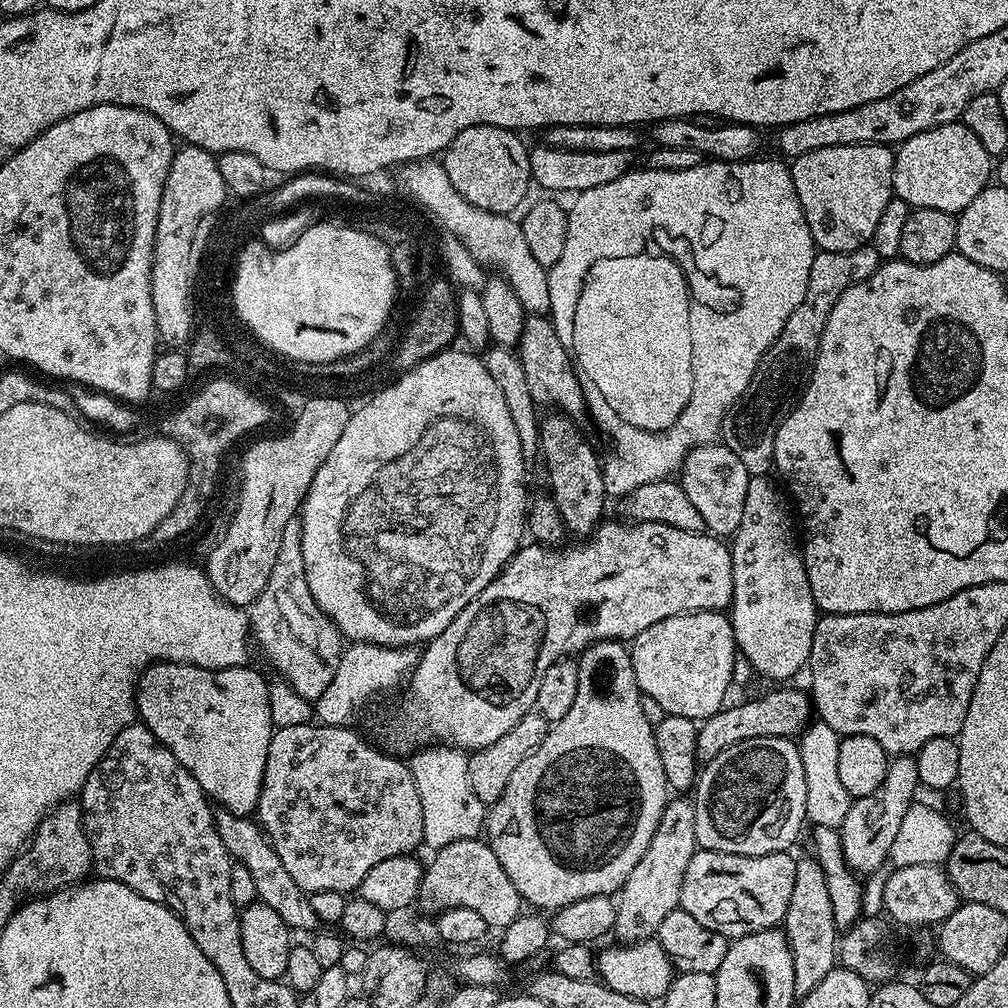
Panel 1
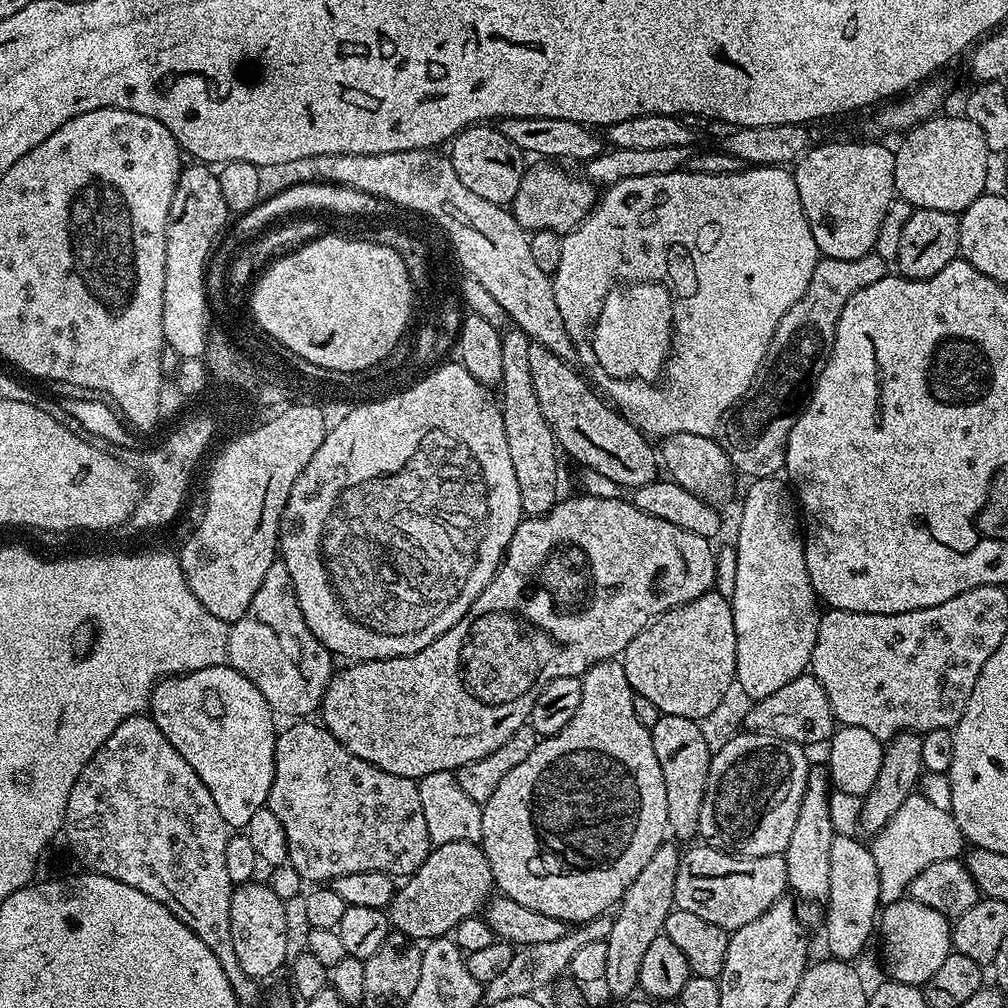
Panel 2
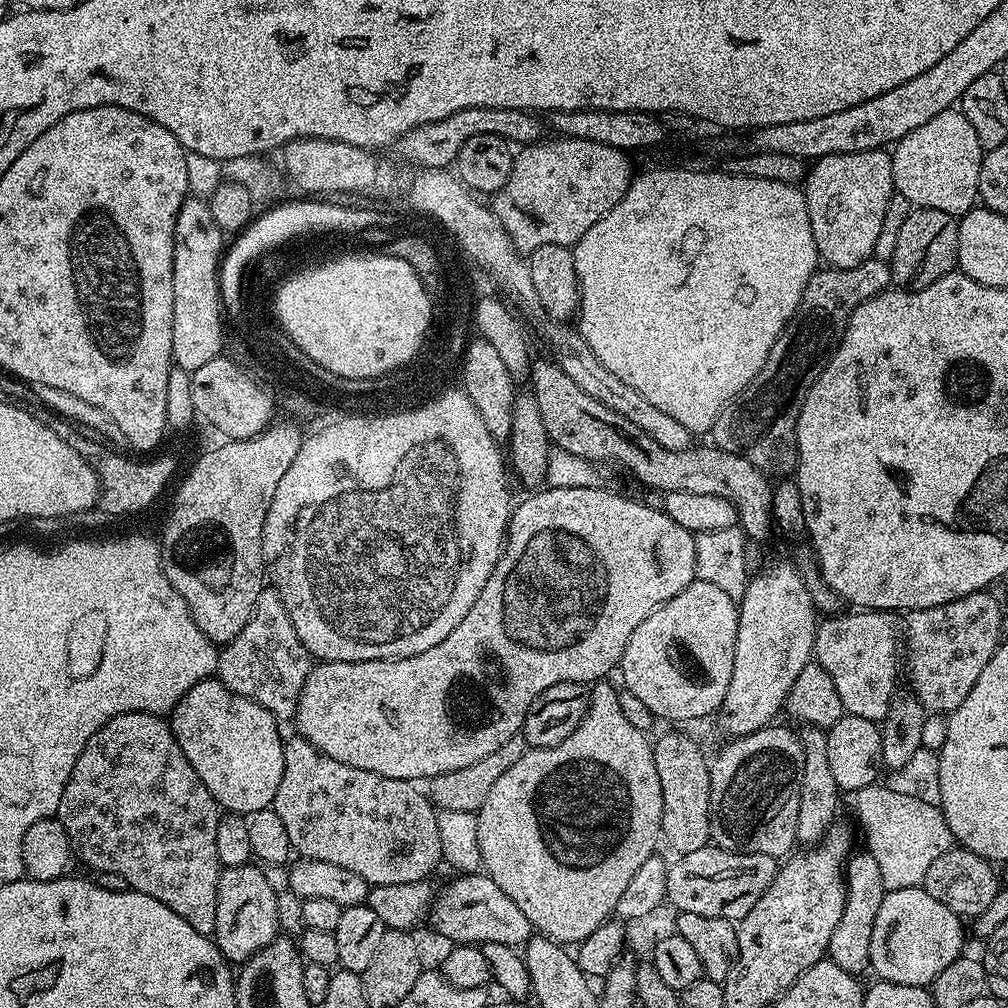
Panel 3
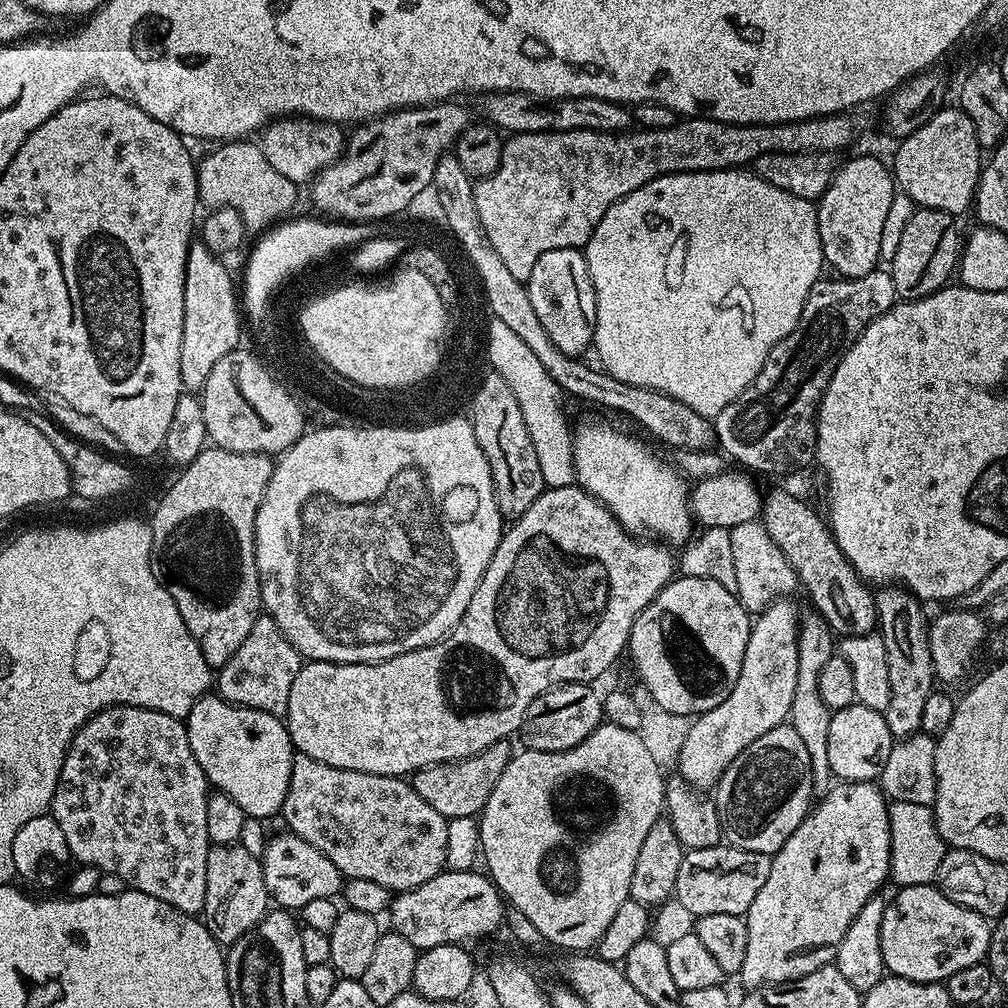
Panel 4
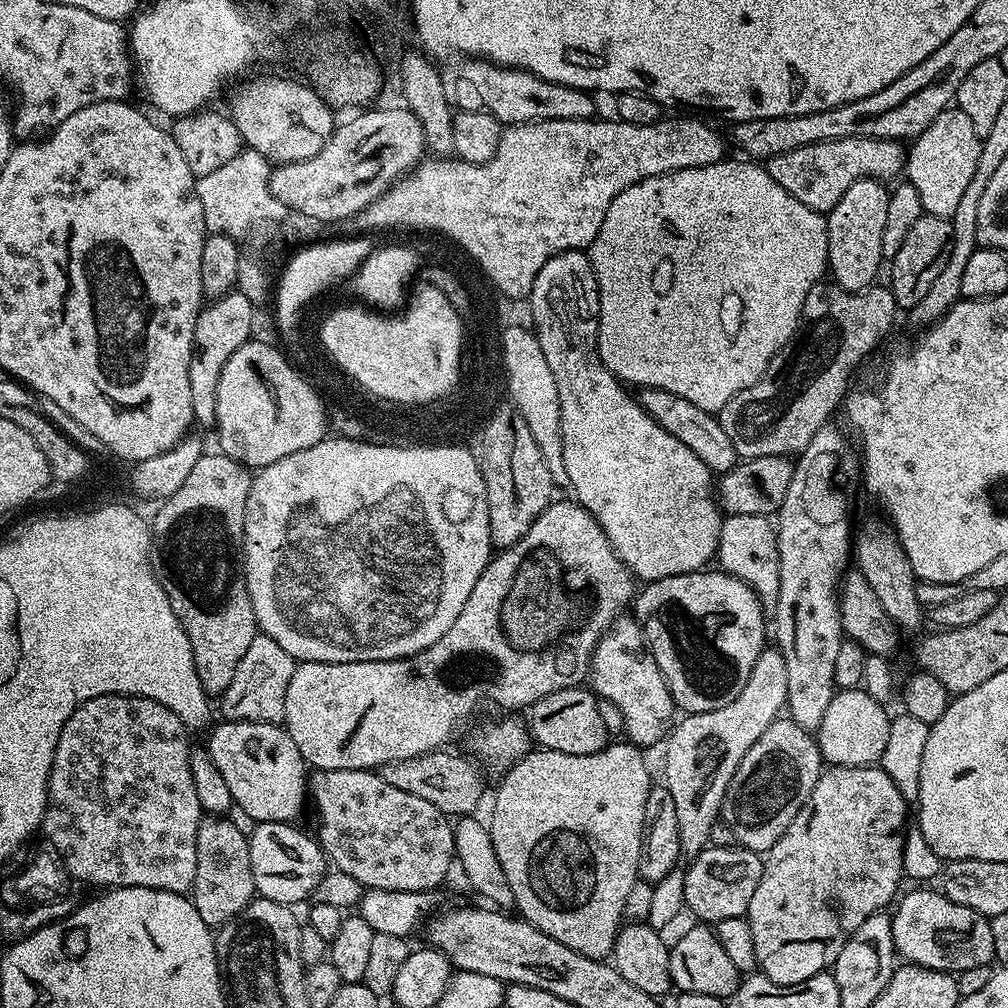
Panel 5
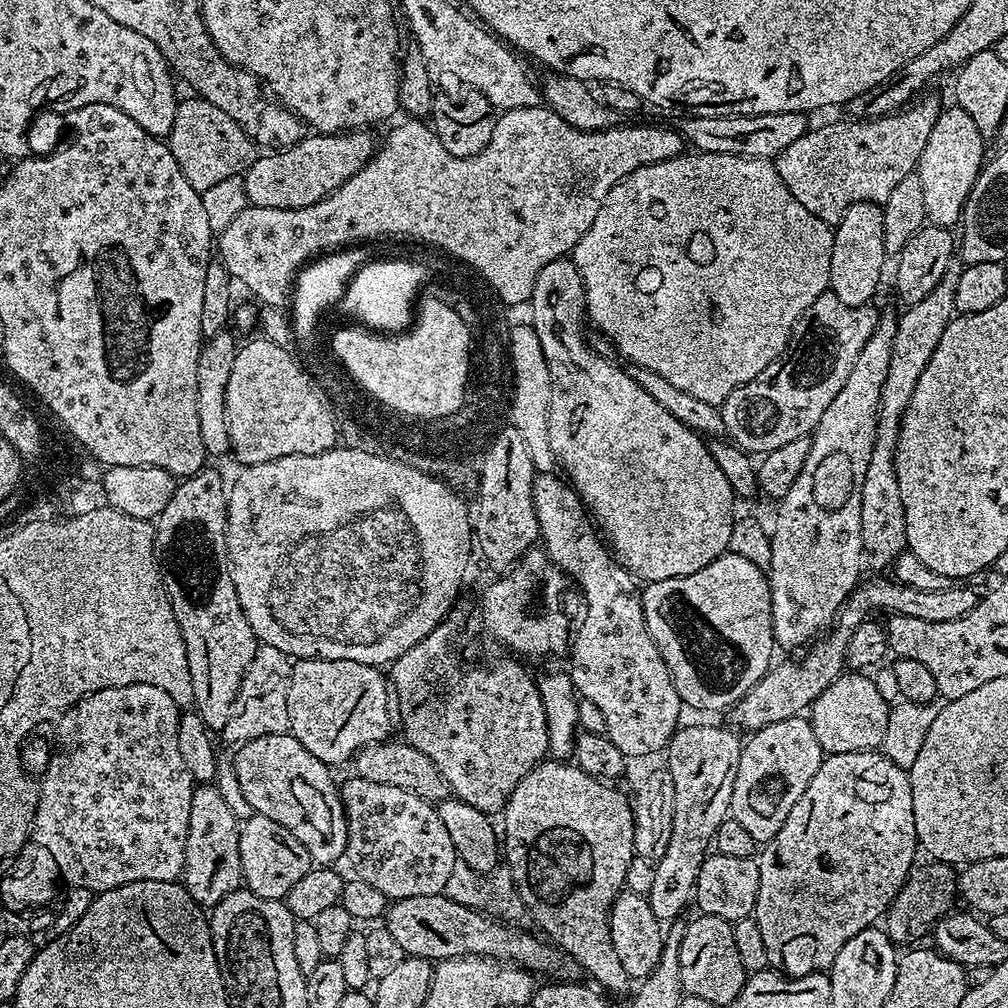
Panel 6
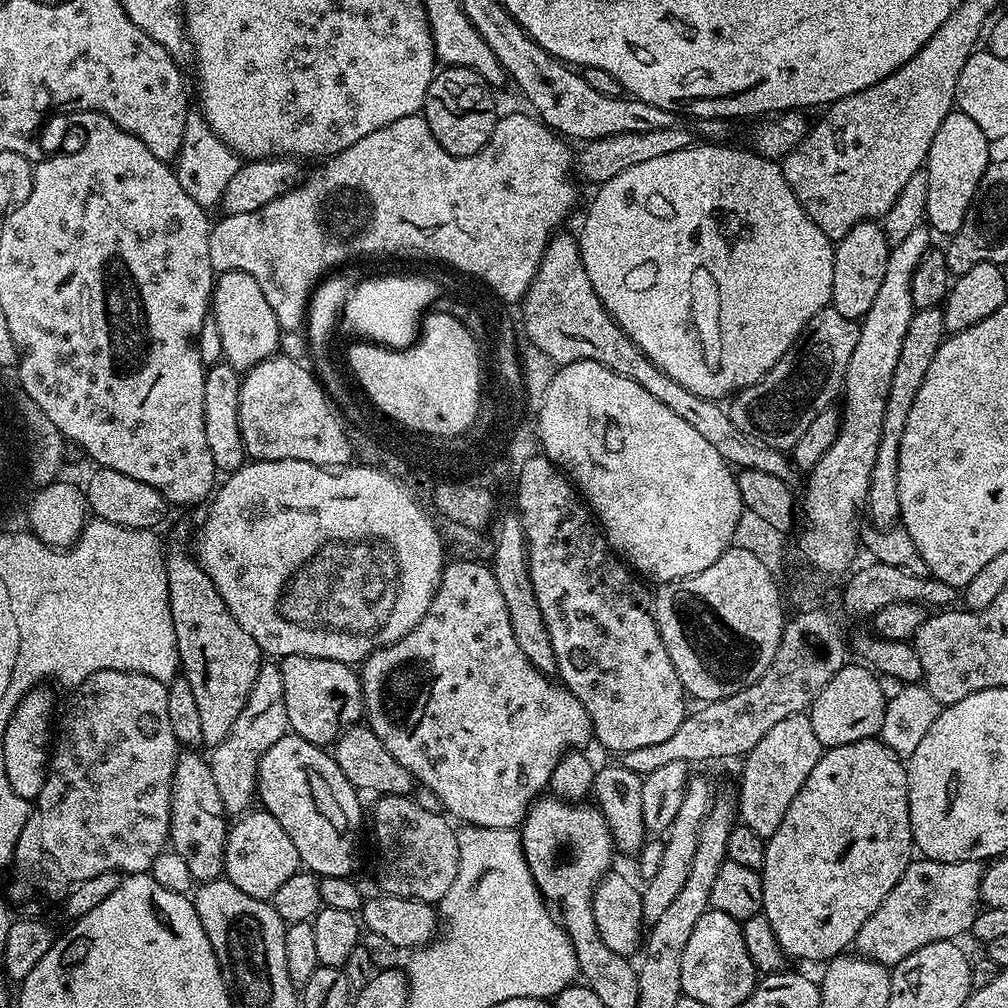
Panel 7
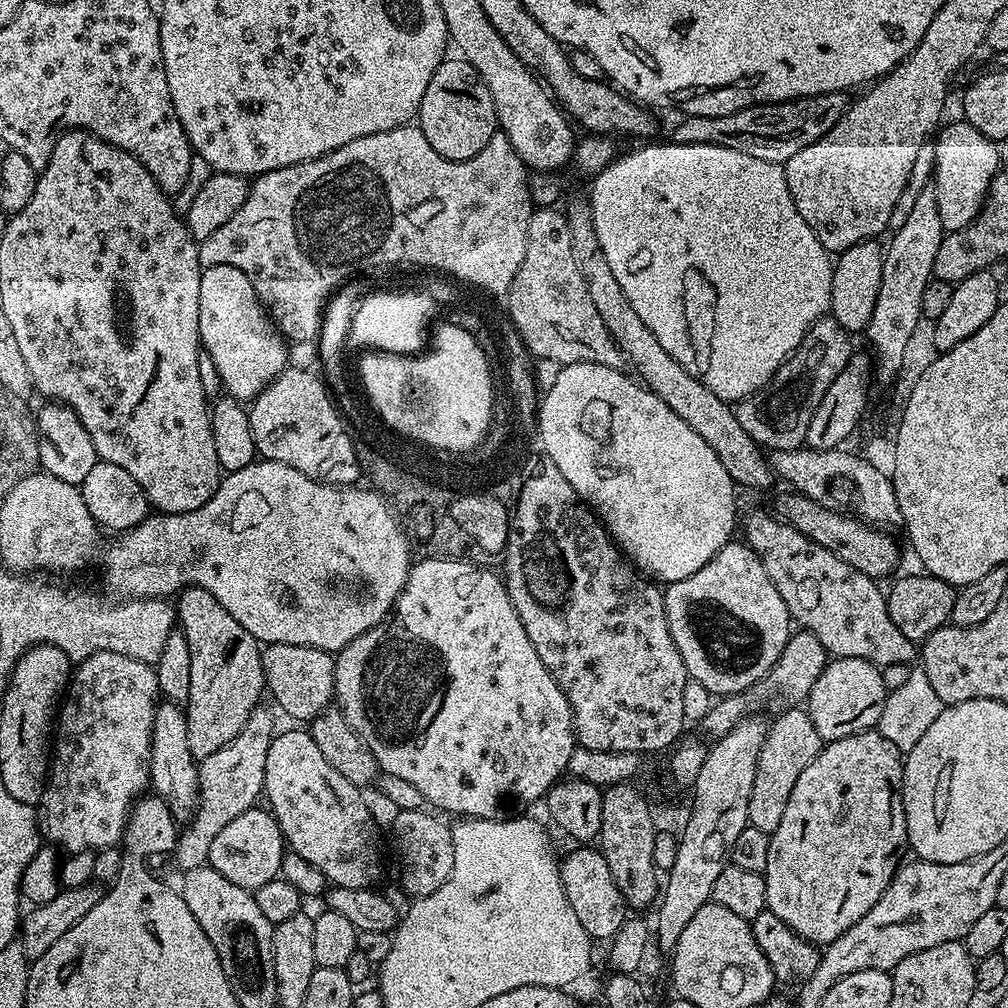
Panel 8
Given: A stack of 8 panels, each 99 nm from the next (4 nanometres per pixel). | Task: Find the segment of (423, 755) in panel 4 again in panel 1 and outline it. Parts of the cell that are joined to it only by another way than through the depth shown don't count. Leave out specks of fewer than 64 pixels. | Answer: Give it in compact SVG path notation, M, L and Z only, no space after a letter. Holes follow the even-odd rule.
M610 520L601 523L600 527L587 537L586 542L565 543L560 546L565 546L565 548L545 546L540 542L528 542L517 548L512 559L504 565L503 572L492 579L490 586L486 586L486 590L482 590L482 594L478 594L478 598L471 600L462 610L462 614L458 614L458 618L454 618L454 622L450 622L450 626L446 626L446 630L442 630L440 636L435 636L433 640L427 641L423 645L416 666L407 677L406 687L399 693L401 696L400 701L396 704L396 713L384 724L384 740L389 744L387 747L393 753L405 754L404 752L408 752L407 754L412 754L421 746L432 741L439 742L444 746L467 750L469 753L486 746L494 746L494 742L498 742L498 738L502 738L502 734L508 733L514 726L518 726L522 717L535 709L538 686L542 686L542 677L546 675L546 670L550 670L550 666L554 666L556 660L579 654L595 644L597 640L631 642L638 634L642 634L642 630L654 626L654 622L662 622L662 618L670 618L683 612L719 612L731 605L734 594L732 549L723 539L704 532L678 530L674 526L658 522L623 522L624 524L619 524L616 520Z

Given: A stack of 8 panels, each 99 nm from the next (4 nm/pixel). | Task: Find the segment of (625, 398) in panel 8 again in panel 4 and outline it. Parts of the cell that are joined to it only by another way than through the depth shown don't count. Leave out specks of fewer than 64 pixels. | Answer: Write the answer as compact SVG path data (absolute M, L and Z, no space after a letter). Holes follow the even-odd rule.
M578 248L546 250L546 254L534 262L534 270L530 270L526 285L530 303L550 341L564 355L583 357L583 352L587 348L589 351L592 344L596 325L594 282L590 282L590 270L586 266L583 251ZM588 420L575 425L572 433L574 470L576 484L589 492L598 502L605 504L614 518L631 535L637 538L651 538L669 546L684 546L694 536L694 521L690 507L690 484L671 463L659 460L642 441L628 432L619 432L612 424L600 420Z

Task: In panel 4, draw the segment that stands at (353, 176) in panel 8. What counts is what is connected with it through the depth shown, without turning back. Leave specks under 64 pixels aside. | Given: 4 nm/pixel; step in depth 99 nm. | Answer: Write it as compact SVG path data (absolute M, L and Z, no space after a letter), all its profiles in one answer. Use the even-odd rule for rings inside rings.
M852 110L847 112L835 112L833 116L815 116L809 120L799 120L793 124L723 124L717 120L705 120L703 118L684 118L674 126L666 126L666 130L629 130L627 132L595 132L594 130L570 130L569 132L518 132L509 135L504 140L502 150L502 162L494 175L486 177L484 180L475 181L474 200L480 204L480 215L484 224L492 236L493 243L500 251L500 256L504 256L508 266L516 276L521 276L525 282L530 278L530 270L534 270L534 262L546 254L546 250L562 250L563 248L583 249L587 244L590 234L594 234L594 226L602 222L602 214L614 206L626 194L638 190L646 182L650 182L656 176L669 176L675 172L713 172L723 168L744 168L745 166L755 165L757 158L762 154L771 152L831 152L839 154L843 148L848 148L856 140L856 135L867 126L868 120L863 116L863 111Z

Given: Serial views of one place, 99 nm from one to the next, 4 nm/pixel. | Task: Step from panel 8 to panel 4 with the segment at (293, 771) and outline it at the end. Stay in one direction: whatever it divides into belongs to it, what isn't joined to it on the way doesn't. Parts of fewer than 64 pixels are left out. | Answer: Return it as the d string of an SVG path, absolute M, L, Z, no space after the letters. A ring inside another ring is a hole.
M206 694L188 711L186 727L190 750L194 750L209 785L234 798L245 817L264 820L283 809L294 749L287 723L281 717L240 708L219 694Z

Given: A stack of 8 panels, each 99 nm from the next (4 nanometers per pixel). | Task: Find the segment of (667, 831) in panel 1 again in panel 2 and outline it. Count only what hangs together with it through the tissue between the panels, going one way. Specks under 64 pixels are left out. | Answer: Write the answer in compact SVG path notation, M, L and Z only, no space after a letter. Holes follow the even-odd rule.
M666 842L658 850L654 850L654 858L646 862L642 874L634 878L634 882L626 890L624 899L620 901L613 915L613 925L608 939L604 941L606 946L606 972L602 981L603 987L608 987L608 992L615 998L628 998L640 987L640 971L642 970L642 958L646 958L646 950L650 950L650 942L662 935L666 918L672 913L676 895L674 894L674 882L678 878L678 866L680 865L681 849L676 849L675 843Z

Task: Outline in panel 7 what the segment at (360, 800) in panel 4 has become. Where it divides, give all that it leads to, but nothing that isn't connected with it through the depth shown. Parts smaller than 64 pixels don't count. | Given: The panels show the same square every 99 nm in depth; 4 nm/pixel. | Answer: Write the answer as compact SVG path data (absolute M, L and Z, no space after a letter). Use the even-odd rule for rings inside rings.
M411 795L406 796L380 796L377 804L372 808L372 836L376 839L376 880L380 883L379 891L386 896L397 896L398 898L414 898L430 905L435 905L444 897L446 890L450 890L450 885L454 883L454 874L458 874L459 848L457 829L448 825L450 823L447 815L430 810L422 810L418 802Z

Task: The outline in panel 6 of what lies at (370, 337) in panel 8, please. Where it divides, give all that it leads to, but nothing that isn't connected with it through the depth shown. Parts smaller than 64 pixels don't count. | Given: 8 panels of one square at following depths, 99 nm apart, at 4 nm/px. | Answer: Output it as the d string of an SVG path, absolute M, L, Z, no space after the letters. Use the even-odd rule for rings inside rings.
M383 258L373 259L363 264L356 271L356 277L348 283L342 309L344 308L346 315L356 319L353 321L359 322L369 330L375 330L380 334L399 334L413 323L414 309L421 295L420 287L426 284L428 279L429 276L413 259L409 258L406 262Z

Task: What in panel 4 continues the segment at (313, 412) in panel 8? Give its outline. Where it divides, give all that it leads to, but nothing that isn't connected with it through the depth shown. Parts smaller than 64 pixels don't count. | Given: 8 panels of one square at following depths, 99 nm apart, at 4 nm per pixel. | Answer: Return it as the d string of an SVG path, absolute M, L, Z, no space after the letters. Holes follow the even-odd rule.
M237 350L226 354L226 358L222 358L216 365L214 370L210 370L210 378L206 378L206 386L201 388L198 397L202 408L202 415L205 418L205 430L207 432L207 439L211 441L217 448L225 448L231 452L241 452L242 454L256 454L258 452L264 455L279 454L290 448L289 440L296 439L296 433L300 431L300 413L297 412L296 407L292 404L291 400L288 400L288 396L285 396L285 391L282 390L280 382L274 381L268 375L269 366L263 359L255 352L256 356L252 352L244 352L245 350Z

